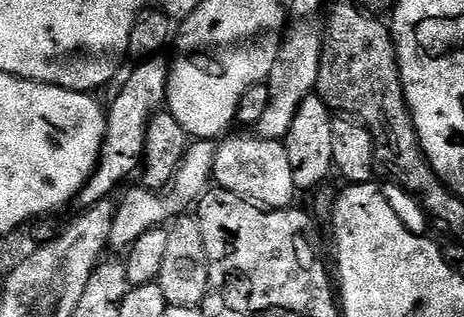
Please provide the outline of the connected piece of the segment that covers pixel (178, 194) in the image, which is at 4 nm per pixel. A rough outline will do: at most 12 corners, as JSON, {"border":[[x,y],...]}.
{"border":[[194,140],[168,189],[136,187],[111,223],[109,249],[172,222],[213,181],[217,145]]}

